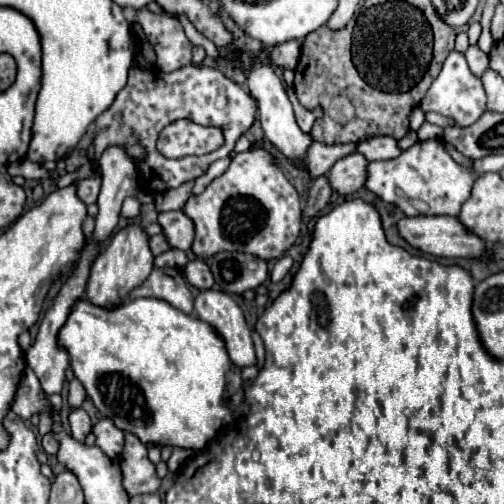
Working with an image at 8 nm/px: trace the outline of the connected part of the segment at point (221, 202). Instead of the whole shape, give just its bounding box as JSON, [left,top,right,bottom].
[183,148,301,260]

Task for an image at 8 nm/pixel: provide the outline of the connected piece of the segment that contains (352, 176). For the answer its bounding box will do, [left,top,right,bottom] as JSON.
[327,152,369,196]

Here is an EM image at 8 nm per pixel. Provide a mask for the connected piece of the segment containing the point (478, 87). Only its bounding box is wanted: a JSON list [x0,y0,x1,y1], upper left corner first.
[419,52,487,128]

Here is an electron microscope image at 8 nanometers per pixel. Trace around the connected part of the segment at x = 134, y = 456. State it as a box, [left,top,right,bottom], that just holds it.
[119,432,161,496]

